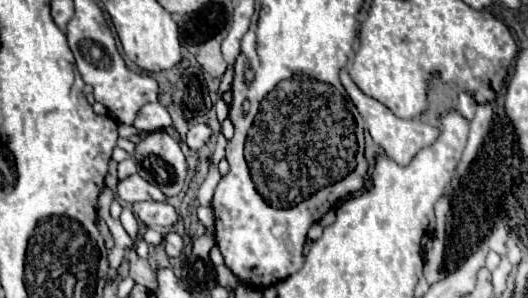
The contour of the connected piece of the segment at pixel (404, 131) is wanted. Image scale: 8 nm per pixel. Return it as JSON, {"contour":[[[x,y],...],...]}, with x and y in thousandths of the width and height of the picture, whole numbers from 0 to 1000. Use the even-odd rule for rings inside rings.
{"contour":[[[648,235],[644,268],[648,268],[648,282],[652,282],[659,322],[667,329],[670,356],[678,362],[682,389],[686,389],[689,409],[697,416],[697,443],[701,443],[705,470],[708,470],[746,544],[754,544],[754,530],[784,530],[799,497],[822,483],[822,470],[830,463],[830,450],[833,450],[830,430],[822,430],[822,423],[814,423],[814,416],[803,416],[803,409],[795,409],[795,403],[761,403],[761,396],[750,396],[727,349],[720,349],[716,336],[693,322],[693,315],[663,268],[663,255],[655,248],[655,235]]]}

